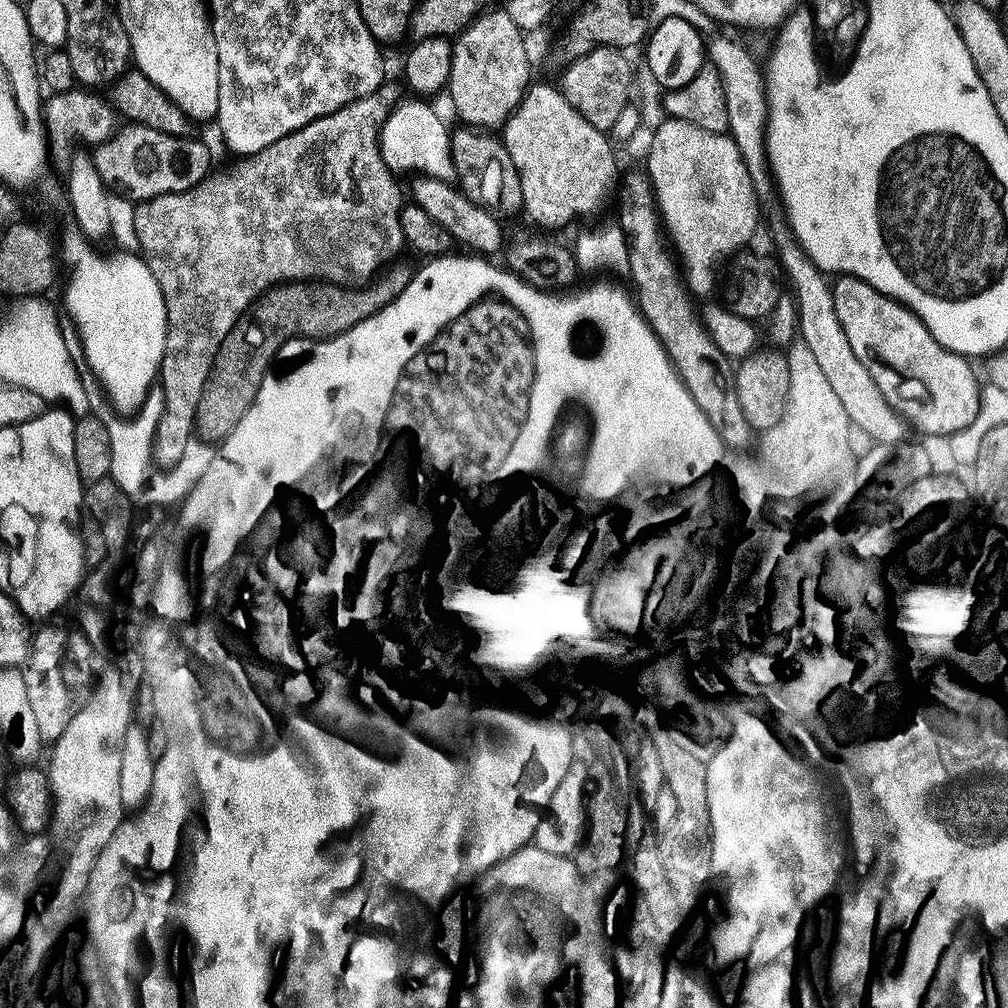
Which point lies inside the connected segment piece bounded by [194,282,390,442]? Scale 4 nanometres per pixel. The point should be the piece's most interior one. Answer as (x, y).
(317, 311)

